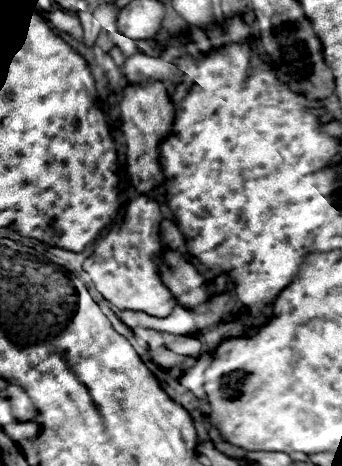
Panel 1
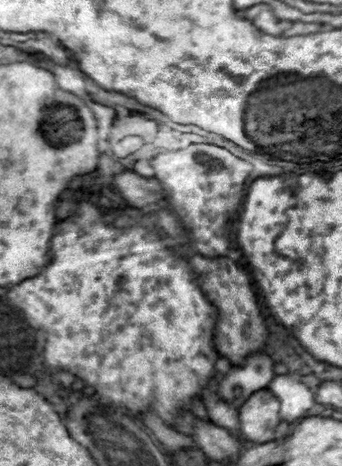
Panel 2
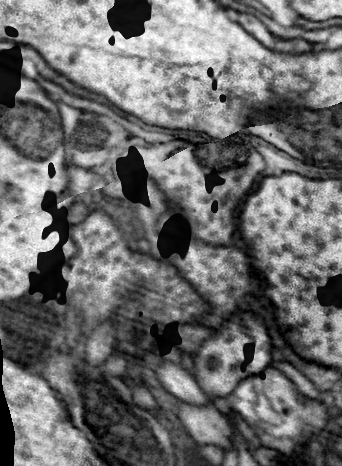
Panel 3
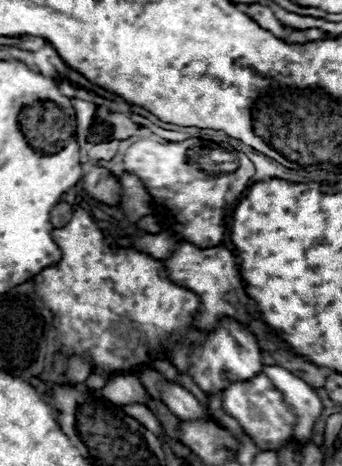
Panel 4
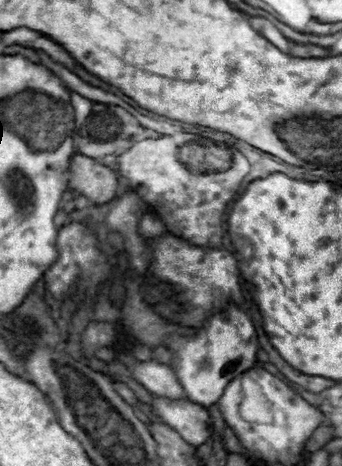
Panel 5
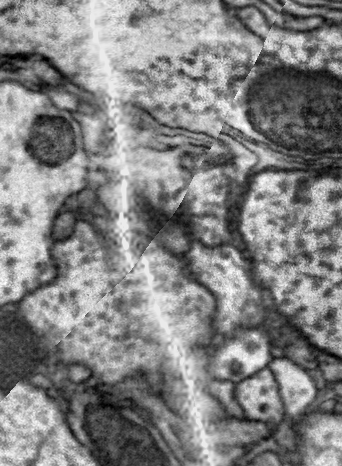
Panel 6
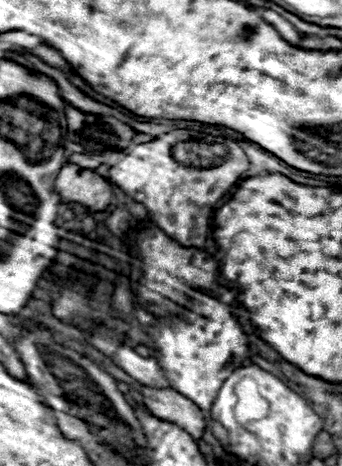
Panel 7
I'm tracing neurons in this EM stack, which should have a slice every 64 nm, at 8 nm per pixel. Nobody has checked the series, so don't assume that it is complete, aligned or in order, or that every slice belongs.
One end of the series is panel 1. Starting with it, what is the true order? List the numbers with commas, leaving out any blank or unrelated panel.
1, 2, 6, 4, 3, 5, 7

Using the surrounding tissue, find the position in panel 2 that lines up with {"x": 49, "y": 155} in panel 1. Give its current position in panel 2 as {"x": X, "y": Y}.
{"x": 326, "y": 261}

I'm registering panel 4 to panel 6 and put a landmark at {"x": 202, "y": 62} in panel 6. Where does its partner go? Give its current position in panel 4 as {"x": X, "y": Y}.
{"x": 208, "y": 62}

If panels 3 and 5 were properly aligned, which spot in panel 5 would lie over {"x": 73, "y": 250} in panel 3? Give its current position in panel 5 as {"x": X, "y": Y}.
{"x": 59, "y": 257}

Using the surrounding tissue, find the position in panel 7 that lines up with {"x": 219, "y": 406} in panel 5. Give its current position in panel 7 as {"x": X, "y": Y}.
{"x": 216, "y": 406}

